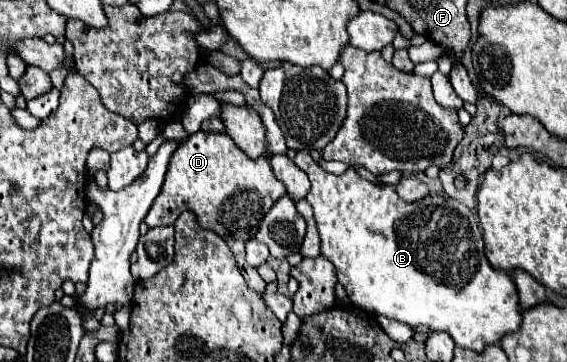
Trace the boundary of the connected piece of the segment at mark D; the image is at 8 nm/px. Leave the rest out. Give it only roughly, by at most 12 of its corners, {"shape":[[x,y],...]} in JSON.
{"shape":[[198,130],[144,222],[182,212],[248,240],[286,188],[268,158]]}

